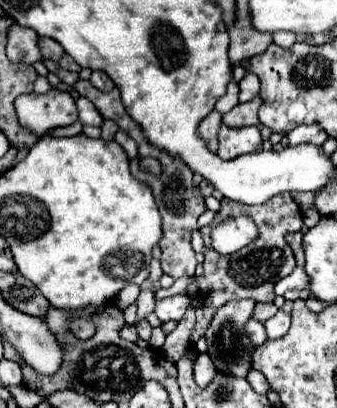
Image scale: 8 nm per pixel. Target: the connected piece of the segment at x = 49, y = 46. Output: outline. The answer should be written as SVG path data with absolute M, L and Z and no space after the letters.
M39 37L39 49L41 49L43 59L51 59L51 61L59 61L61 55L65 53L63 47L49 37Z

